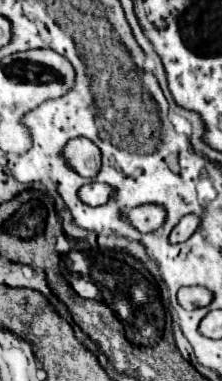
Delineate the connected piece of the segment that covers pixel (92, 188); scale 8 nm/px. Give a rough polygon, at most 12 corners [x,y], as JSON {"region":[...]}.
{"region":[[93,181],[81,187],[81,201],[93,207],[109,203],[115,189]]}

